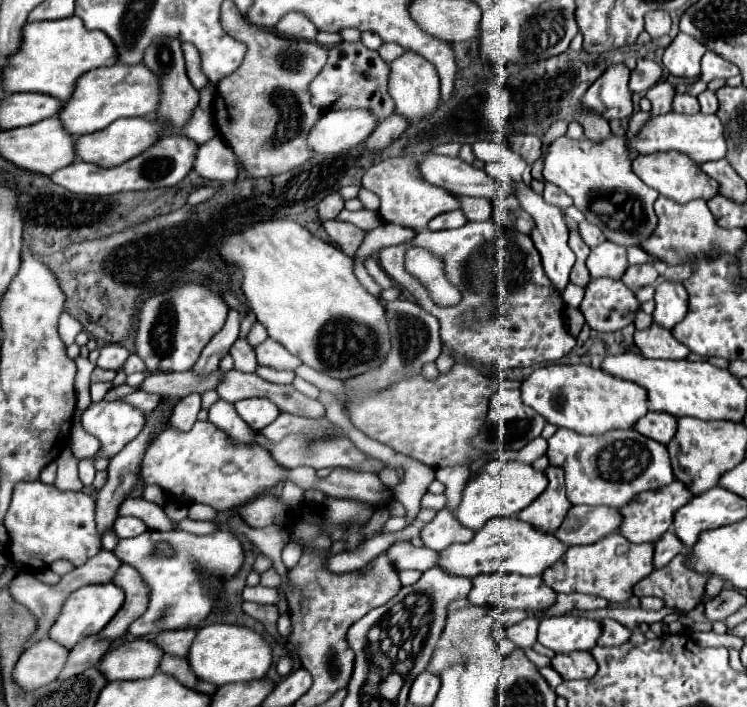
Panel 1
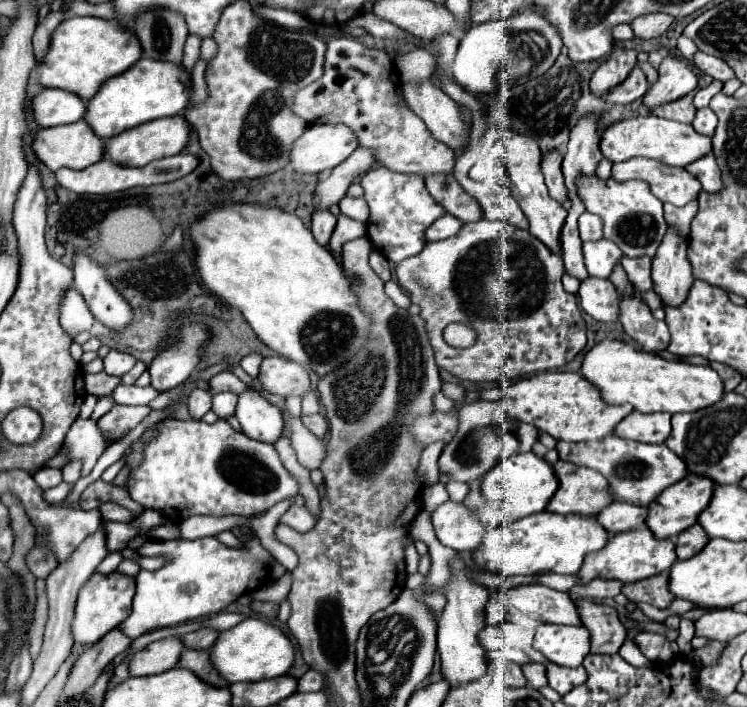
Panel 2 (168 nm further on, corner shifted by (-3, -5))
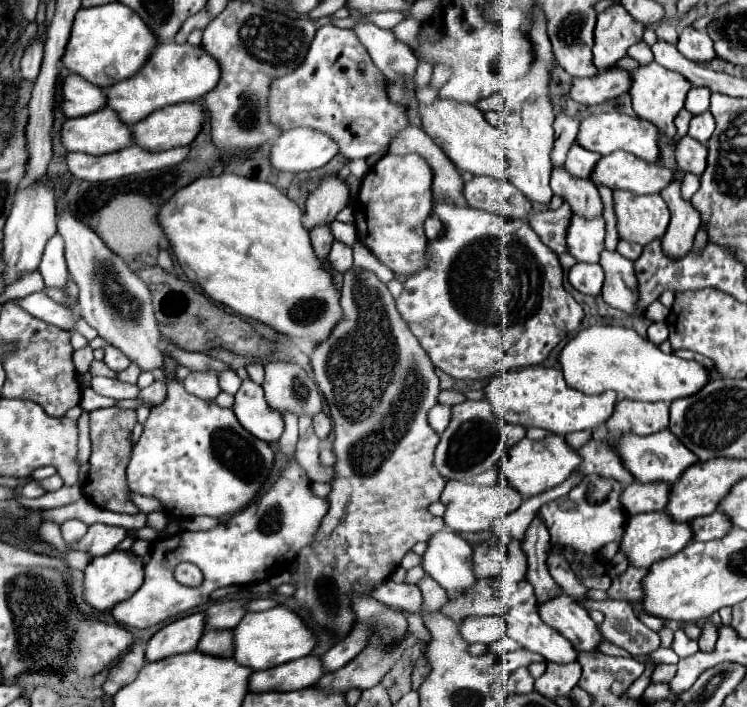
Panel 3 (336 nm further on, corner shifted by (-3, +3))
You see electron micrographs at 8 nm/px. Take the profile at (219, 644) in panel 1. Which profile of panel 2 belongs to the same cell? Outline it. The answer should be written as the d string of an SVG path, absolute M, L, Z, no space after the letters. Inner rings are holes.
M247 618L241 624L221 632L211 648L211 662L217 672L229 682L259 682L265 678L285 676L295 662L295 646L283 630L261 618Z

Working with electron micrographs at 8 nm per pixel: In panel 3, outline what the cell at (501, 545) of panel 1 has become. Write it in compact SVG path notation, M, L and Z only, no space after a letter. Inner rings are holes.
M613 482L613 488L603 502L591 502L587 498L587 490L581 484L577 484L569 494L541 506L537 514L541 514L541 518L545 518L545 526L549 526L549 536L551 536L549 546L551 548L555 548L555 546L571 548L571 550L583 552L583 554L595 554L605 544L621 540L627 514L621 508L619 492L621 492L621 484Z

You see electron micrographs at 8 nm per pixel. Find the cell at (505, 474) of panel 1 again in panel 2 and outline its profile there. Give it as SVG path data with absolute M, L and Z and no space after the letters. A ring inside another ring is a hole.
M525 452L517 456L503 458L489 474L483 476L481 492L485 496L485 506L475 510L477 518L481 518L487 524L503 524L507 520L515 522L529 514L543 512L553 494L559 488L559 478L555 476L555 468L535 452Z

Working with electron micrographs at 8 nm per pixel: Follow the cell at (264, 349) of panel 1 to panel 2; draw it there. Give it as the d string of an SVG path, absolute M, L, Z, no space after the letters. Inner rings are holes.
M271 356L265 358L259 372L259 382L265 392L287 396L305 396L309 392L309 374L307 370L291 360Z

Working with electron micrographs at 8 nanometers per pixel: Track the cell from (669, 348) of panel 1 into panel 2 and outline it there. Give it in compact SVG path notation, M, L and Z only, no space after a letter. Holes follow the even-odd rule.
M621 294L619 298L619 322L625 332L641 344L647 352L665 350L669 346L667 324L655 320L649 306L637 294Z

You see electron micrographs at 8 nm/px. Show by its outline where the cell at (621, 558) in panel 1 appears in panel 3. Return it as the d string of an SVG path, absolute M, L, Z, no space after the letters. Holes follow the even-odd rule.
M649 512L649 514L637 514L637 516L629 518L629 522L625 526L625 534L621 538L619 550L625 552L631 566L649 568L653 562L663 560L671 554L677 554L691 538L693 538L693 534L691 534L689 524L669 522L669 516L663 514L663 512Z

